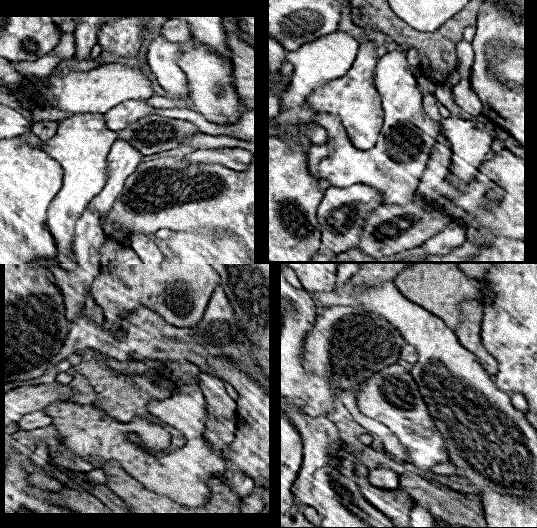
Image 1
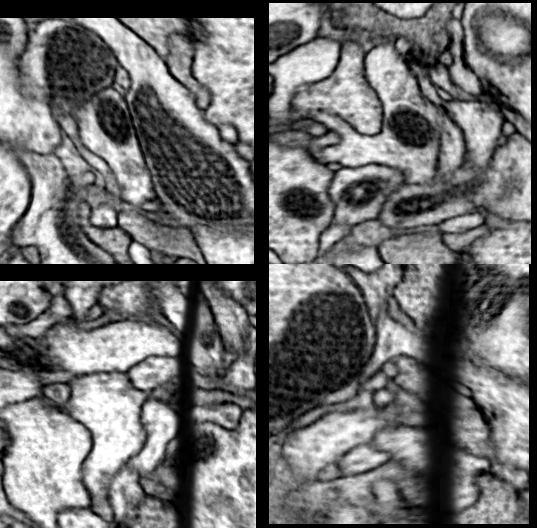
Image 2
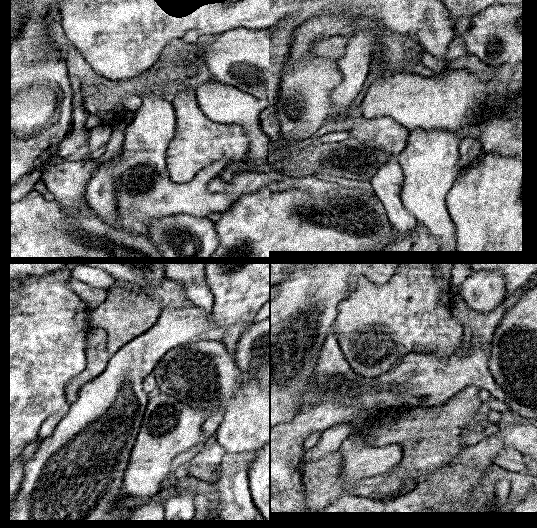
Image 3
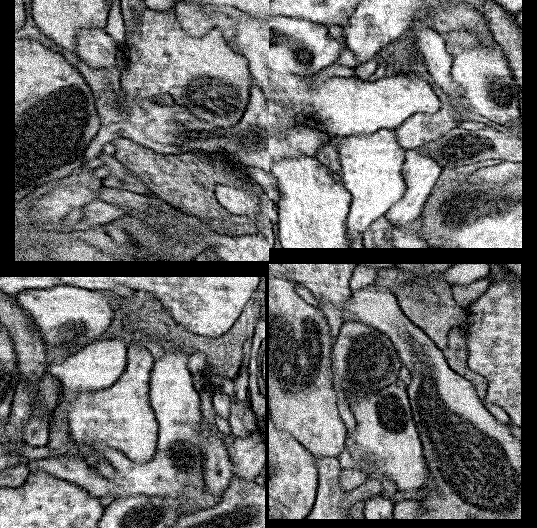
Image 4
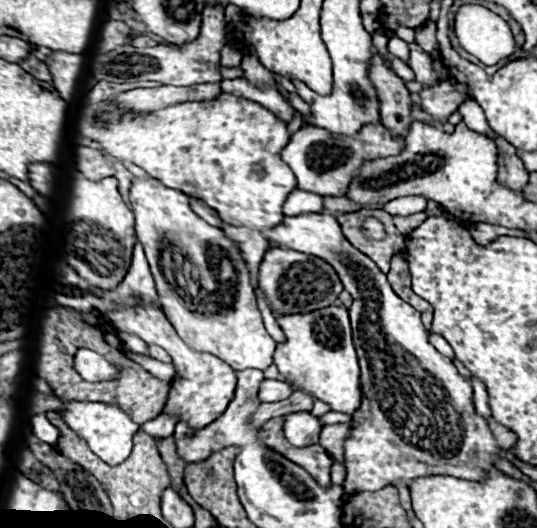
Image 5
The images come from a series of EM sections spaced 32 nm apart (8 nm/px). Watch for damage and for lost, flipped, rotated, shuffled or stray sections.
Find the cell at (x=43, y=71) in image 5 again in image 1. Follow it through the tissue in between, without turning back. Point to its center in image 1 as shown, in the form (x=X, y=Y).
(x=45, y=130)

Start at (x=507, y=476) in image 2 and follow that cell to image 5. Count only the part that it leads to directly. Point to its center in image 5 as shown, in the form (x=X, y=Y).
(x=161, y=425)

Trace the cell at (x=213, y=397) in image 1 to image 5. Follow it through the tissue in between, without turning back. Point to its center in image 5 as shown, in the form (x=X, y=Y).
(x=132, y=344)

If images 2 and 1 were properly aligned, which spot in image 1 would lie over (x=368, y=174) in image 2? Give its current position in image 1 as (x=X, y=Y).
(x=352, y=196)

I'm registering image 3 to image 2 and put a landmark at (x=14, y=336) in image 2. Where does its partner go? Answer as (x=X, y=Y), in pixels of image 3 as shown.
(x=503, y=79)

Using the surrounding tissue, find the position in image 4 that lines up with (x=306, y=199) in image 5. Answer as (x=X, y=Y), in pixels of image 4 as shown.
(x=365, y=272)

